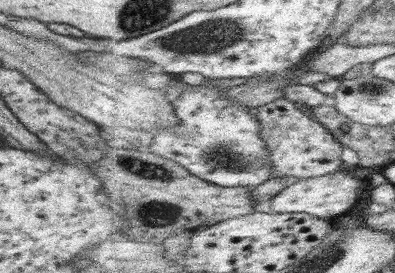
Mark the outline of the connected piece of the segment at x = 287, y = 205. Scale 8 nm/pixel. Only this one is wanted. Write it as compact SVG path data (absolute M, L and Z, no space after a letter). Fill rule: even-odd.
M346 169L327 176L297 180L273 198L271 209L280 214L306 213L328 220L346 217L369 183L365 179L353 178Z

